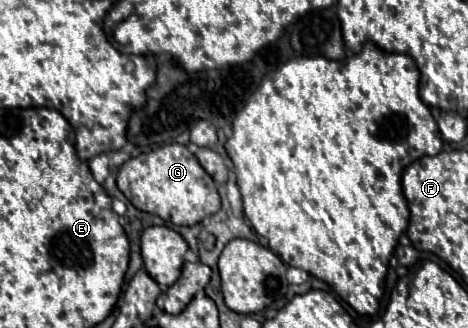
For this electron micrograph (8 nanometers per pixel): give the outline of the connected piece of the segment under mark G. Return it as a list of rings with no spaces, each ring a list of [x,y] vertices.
[[[170,143],[126,161],[116,177],[118,189],[140,211],[158,215],[172,225],[196,225],[220,209],[220,195],[212,177],[200,167],[198,159],[180,143]]]

